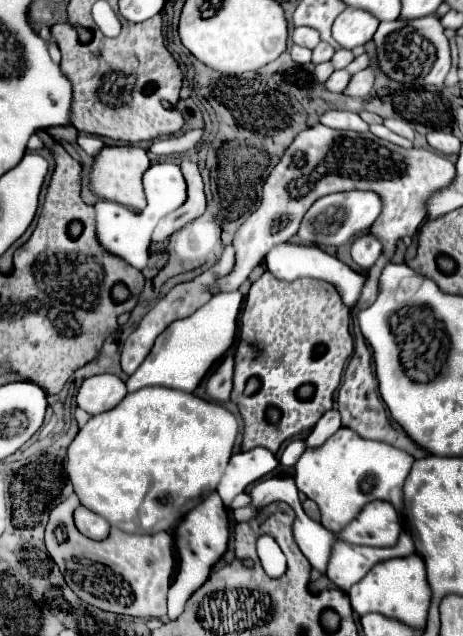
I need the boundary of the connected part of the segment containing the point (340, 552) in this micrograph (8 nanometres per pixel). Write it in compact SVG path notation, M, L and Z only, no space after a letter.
M407 530L399 534L399 542L393 548L369 548L369 546L351 546L337 542L329 560L327 576L343 592L347 592L355 582L359 582L377 562L389 558L401 558L413 554L415 546Z

